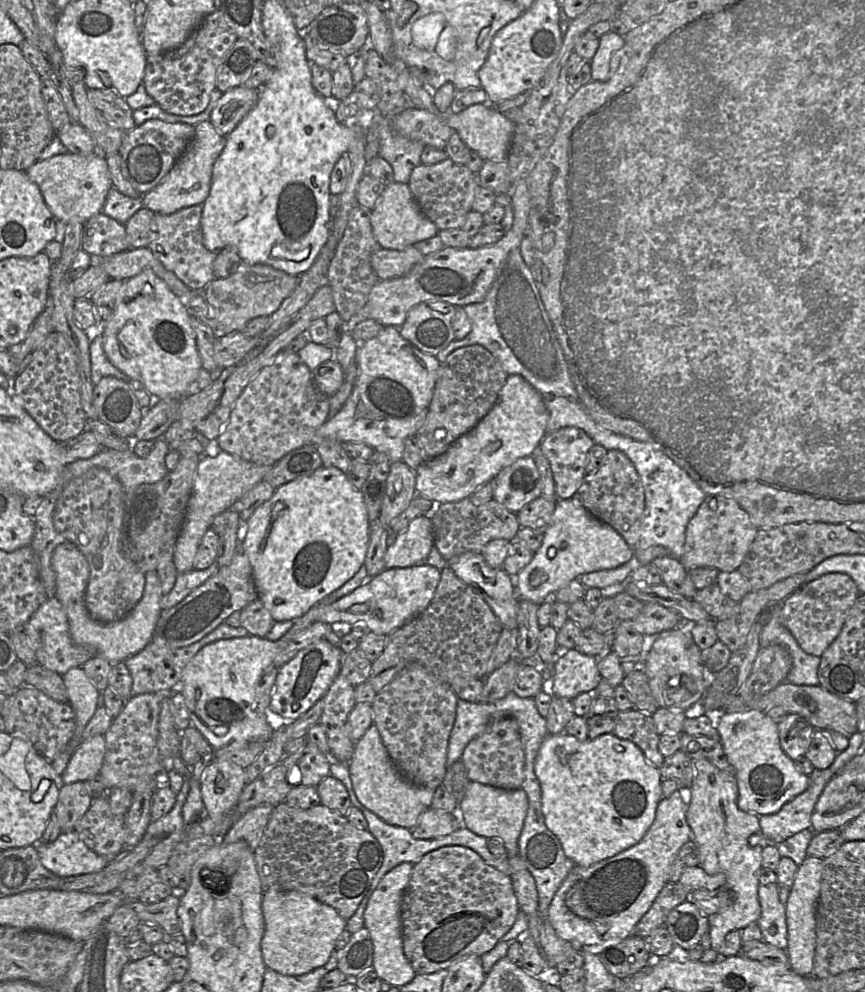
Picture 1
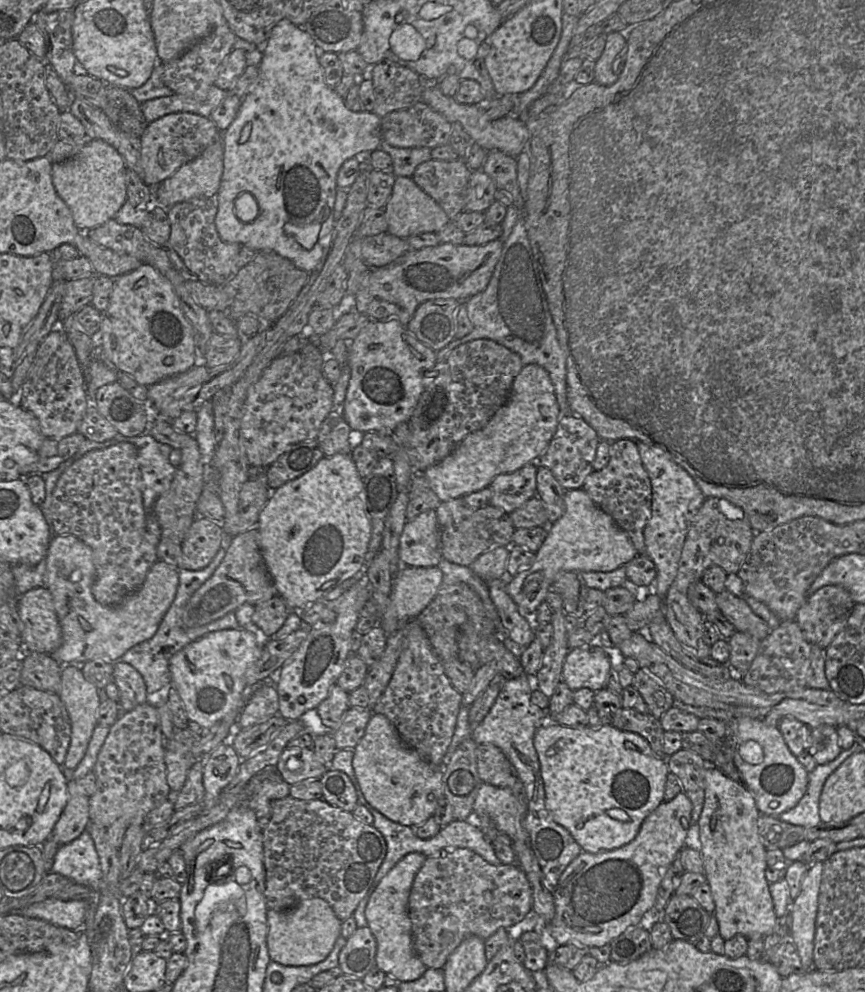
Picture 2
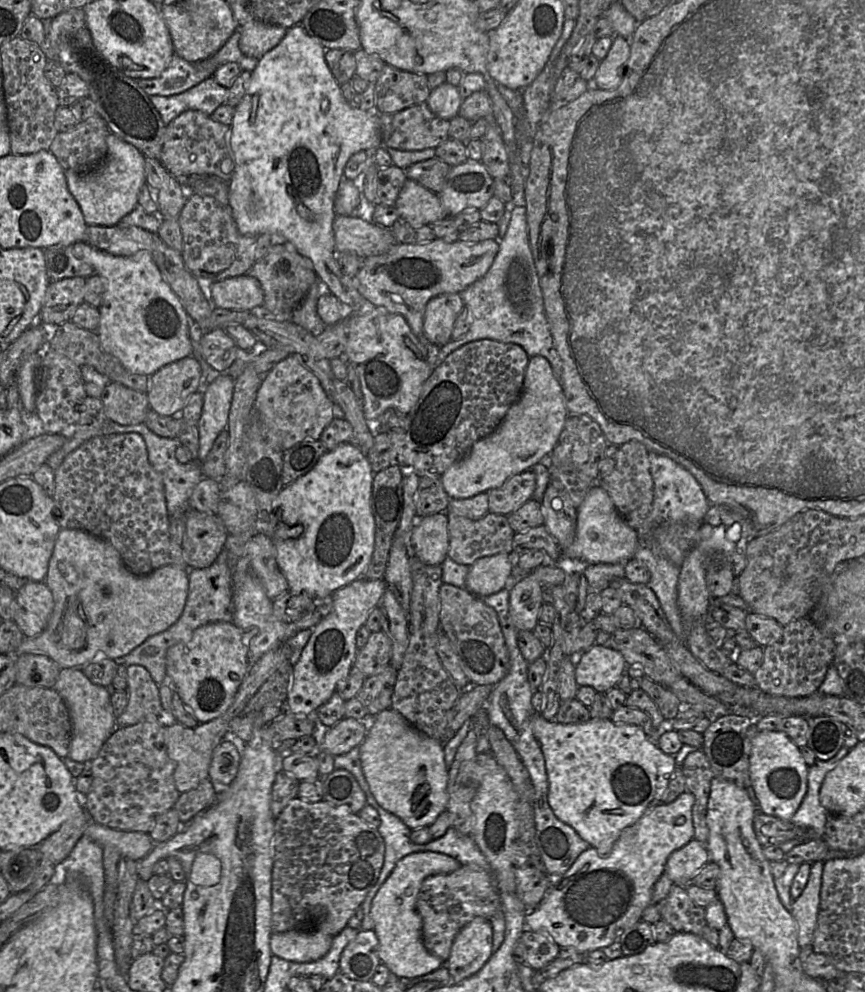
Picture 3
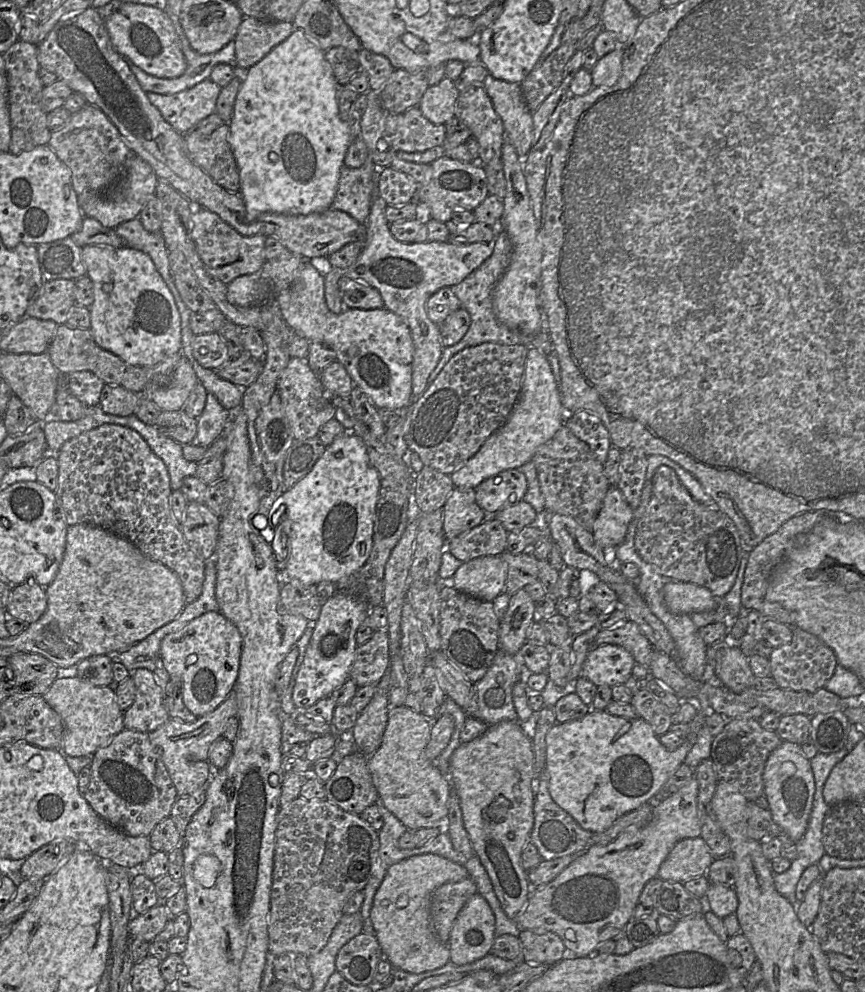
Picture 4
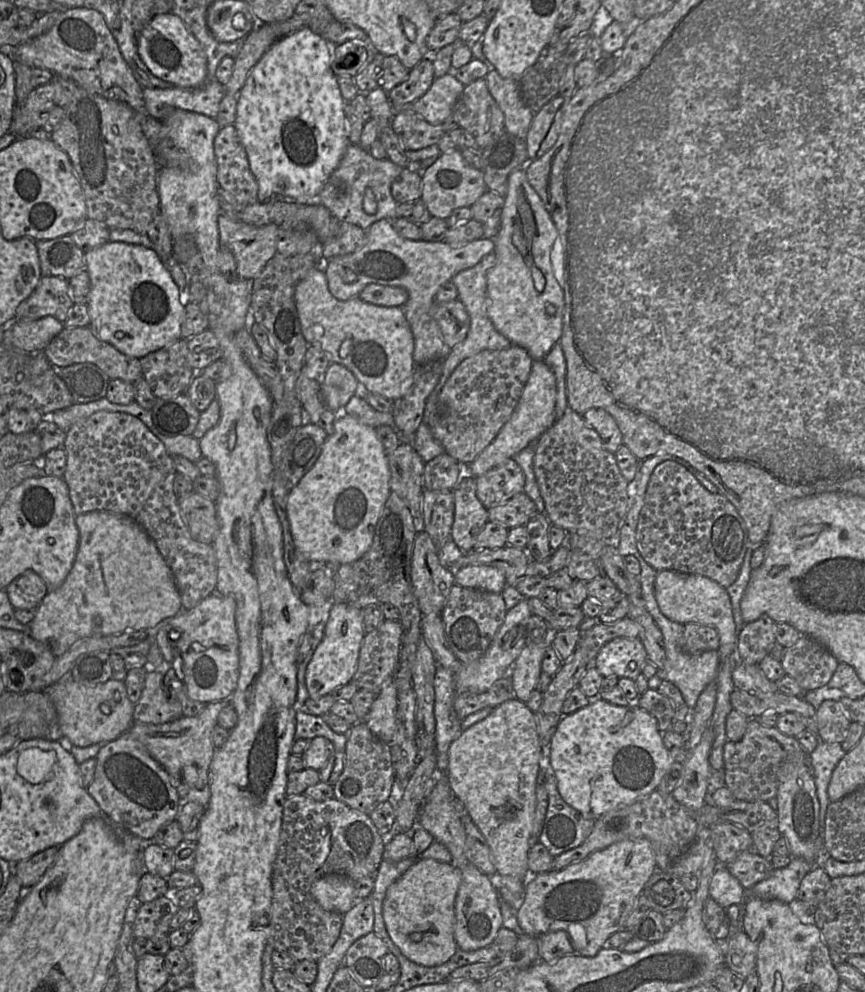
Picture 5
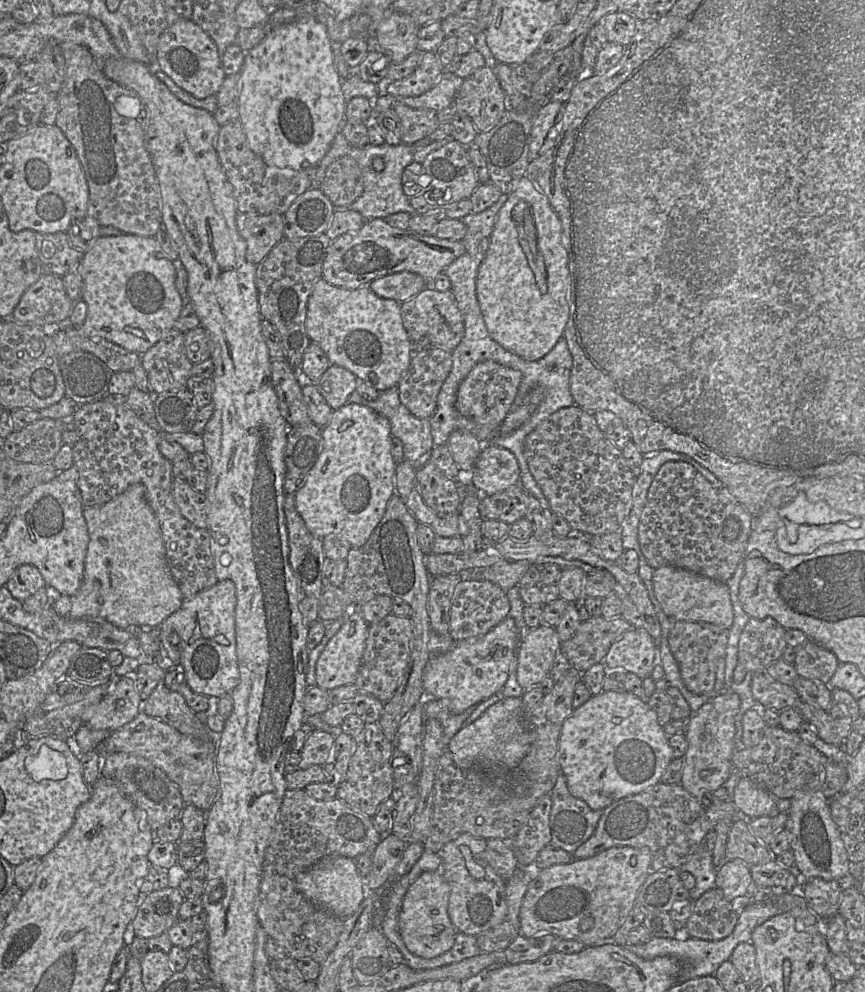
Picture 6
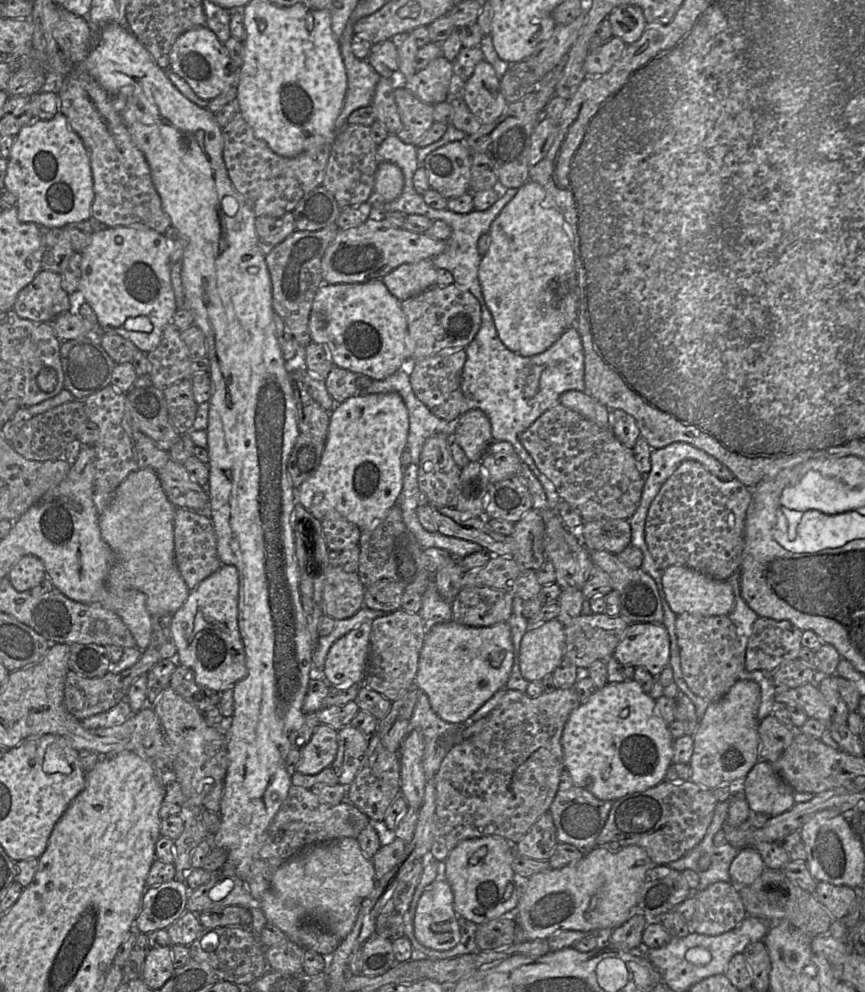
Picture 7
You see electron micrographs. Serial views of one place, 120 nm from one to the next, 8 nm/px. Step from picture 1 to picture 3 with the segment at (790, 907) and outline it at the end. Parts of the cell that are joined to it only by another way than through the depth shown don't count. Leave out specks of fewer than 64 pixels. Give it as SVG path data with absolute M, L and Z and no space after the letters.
M823 861L811 863L807 884L802 894L792 903L790 913L797 926L800 948L812 946L819 911L823 863Z

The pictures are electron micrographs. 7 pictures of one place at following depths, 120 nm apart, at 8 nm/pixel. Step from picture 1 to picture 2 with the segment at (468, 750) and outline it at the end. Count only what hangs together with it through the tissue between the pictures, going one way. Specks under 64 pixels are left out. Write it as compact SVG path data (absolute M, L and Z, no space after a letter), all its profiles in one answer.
M479 744L476 749L477 771L482 782L511 788L518 779L506 755L493 744Z

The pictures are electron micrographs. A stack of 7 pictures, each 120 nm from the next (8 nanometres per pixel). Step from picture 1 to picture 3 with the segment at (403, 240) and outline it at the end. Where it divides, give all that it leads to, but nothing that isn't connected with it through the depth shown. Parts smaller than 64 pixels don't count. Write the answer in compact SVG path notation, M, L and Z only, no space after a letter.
M411 179L405 181L394 207L399 220L413 227L431 225L447 217L438 195Z

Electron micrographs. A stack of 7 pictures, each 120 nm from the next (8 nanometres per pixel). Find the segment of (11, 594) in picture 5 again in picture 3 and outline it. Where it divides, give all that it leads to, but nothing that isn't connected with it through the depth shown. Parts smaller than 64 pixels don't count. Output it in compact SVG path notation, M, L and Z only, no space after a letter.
M27 582L17 592L13 621L26 638L41 634L54 609L54 599L45 582Z

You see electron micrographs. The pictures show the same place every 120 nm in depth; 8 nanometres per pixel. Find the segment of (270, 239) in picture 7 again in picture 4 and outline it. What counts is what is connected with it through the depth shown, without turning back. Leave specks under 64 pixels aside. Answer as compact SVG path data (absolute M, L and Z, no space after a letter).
M194 207L191 214L192 239L200 259L210 275L226 285L235 278L256 273L267 261L264 255L266 236L244 236L223 221L218 214L206 209Z

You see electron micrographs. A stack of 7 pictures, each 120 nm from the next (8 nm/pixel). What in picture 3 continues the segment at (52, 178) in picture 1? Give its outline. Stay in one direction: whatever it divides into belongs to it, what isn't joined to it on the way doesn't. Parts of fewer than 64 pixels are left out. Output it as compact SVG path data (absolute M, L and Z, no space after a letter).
M109 133L106 142L107 155L97 167L85 173L64 170L68 190L78 203L87 225L117 225L135 208L139 190L146 183L145 156L113 133Z

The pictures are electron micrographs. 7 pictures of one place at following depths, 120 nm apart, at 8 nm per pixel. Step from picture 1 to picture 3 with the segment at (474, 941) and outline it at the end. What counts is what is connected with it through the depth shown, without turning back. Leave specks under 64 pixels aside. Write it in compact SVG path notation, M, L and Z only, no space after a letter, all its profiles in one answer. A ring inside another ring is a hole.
M466 864L448 874L426 877L417 896L416 908L422 918L424 946L445 962L460 929L476 916L490 919L501 911L501 901L492 873L477 864ZM533 865L515 868L514 873L516 893L524 903L526 912L535 909L554 879L551 879L543 868L538 869Z

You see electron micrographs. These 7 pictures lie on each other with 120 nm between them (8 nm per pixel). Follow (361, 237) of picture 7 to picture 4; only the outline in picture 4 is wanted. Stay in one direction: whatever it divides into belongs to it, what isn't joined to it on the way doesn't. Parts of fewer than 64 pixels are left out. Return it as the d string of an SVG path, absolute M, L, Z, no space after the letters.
M376 178L376 193L375 193L375 197L373 198L372 203L371 203L371 208L370 208L370 213L369 213L368 219L365 223L365 225L366 225L366 244L365 244L361 254L359 255L359 257L357 258L357 260L354 262L353 265L351 265L348 268L333 267L332 270L326 274L326 276L325 276L325 301L327 304L327 307L333 313L338 314L344 310L344 303L342 301L342 297L341 297L340 290L339 290L339 284L338 284L340 278L342 278L342 277L348 277L348 278L351 278L353 280L357 280L357 281L366 283L366 284L376 288L379 291L379 293L381 294L381 297L383 299L383 302L384 302L384 307L391 310L392 312L396 313L397 315L399 315L408 325L410 332L411 332L411 335L412 335L412 339L413 339L413 343L414 343L412 393L413 393L413 399L414 399L415 397L419 397L425 391L427 386L429 385L428 379L429 379L431 373L433 372L433 370L436 368L436 366L437 366L437 364L441 358L443 349L444 349L444 345L442 343L440 325L437 325L432 320L430 320L430 318L428 317L428 314L427 314L426 302L427 302L428 298L433 293L435 293L437 290L439 290L442 287L452 287L454 285L459 284L466 277L468 277L474 270L476 270L484 261L486 261L492 255L492 253L494 251L494 247L495 247L495 239L492 240L491 242L474 242L471 244L453 244L449 241L439 242L439 241L429 241L429 240L424 242L424 243L400 242L400 241L396 240L393 237L393 235L391 234L391 231L390 231L391 224L388 222L388 220L386 219L386 216L385 216L386 206L387 206L386 202L380 196L377 195L377 178Z

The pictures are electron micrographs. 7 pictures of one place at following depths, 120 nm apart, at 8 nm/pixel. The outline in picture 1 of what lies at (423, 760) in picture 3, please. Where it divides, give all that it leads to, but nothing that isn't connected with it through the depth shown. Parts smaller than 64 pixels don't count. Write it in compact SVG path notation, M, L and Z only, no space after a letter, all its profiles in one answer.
M374 723L355 742L348 769L358 800L388 824L410 829L415 826L419 816L431 807L435 790L417 787L402 776L390 758Z

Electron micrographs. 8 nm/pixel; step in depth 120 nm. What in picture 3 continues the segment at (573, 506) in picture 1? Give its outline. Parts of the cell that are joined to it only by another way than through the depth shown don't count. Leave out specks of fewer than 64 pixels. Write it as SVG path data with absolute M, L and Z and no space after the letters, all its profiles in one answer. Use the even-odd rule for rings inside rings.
M599 484L591 487L577 509L576 534L573 543L561 552L563 559L579 559L588 564L625 563L638 547L638 534L618 513L609 494ZM533 573L517 581L509 592L509 616L517 631L532 631L538 622L543 588Z

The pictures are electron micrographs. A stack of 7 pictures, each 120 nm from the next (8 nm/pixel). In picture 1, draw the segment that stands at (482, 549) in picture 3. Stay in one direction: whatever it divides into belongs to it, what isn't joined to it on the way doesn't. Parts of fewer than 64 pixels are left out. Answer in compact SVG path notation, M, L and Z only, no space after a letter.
M469 498L454 502L436 504L430 514L434 546L448 563L453 557L465 552L480 552L484 546L495 539L513 541L521 527L517 515L509 511L503 504L491 499L490 501L475 505Z

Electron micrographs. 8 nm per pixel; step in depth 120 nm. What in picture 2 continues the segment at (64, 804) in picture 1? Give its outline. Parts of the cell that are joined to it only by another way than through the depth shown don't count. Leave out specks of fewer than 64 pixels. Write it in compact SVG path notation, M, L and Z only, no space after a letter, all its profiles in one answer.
M75 779L67 782L68 801L57 820L51 837L59 844L67 844L86 829L89 818L89 797Z

